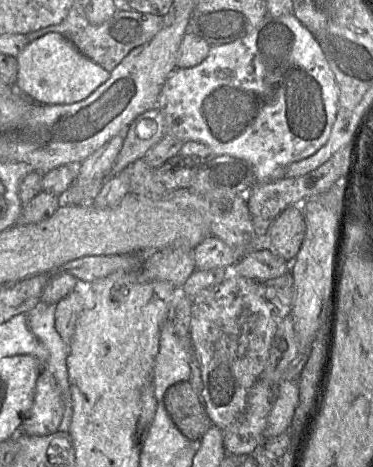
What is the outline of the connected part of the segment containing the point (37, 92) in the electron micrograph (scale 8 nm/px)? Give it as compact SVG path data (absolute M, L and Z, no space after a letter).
M48 33L30 42L16 57L17 91L39 104L72 104L87 98L106 82L110 72L82 54L76 46L59 33Z

